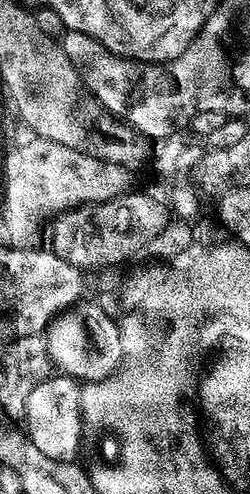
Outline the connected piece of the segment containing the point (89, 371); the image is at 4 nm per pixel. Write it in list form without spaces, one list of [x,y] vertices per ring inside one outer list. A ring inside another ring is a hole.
[[[81,301],[57,315],[42,335],[49,364],[70,379],[96,383],[120,364],[120,329],[117,320],[99,302]]]

